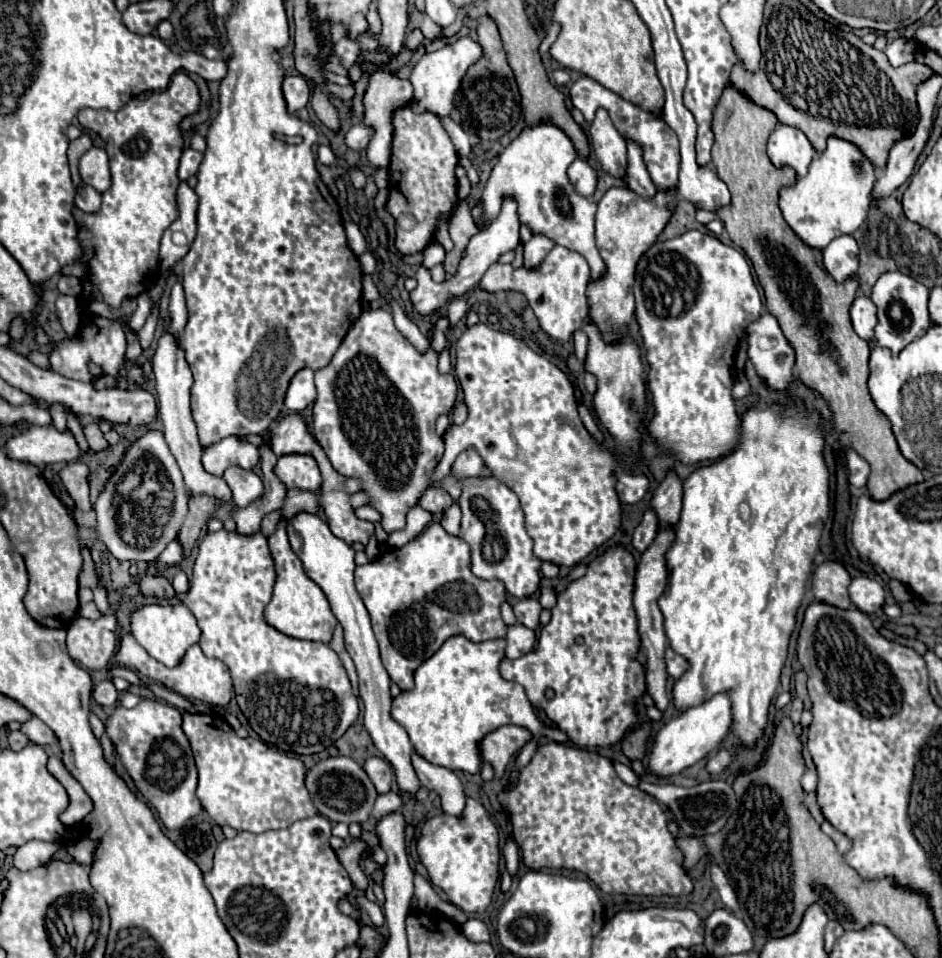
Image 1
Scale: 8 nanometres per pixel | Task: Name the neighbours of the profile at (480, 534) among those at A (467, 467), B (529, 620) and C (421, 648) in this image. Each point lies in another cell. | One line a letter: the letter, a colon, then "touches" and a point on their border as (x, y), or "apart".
A: touches (470, 476)
B: touches (522, 597)
C: touches (474, 573)

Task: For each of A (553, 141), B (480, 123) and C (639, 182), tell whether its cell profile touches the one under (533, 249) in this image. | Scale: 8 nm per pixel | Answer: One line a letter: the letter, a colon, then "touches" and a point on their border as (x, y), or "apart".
A: touches (544, 236)
B: apart
C: apart

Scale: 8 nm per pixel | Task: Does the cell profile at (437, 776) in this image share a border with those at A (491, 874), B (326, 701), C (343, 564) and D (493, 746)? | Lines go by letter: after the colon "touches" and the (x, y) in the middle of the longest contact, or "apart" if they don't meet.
A: touches (457, 816)
B: apart
C: touches (415, 770)
D: apart

